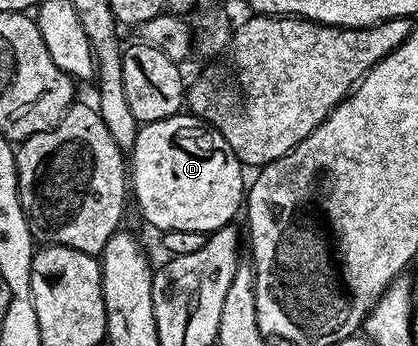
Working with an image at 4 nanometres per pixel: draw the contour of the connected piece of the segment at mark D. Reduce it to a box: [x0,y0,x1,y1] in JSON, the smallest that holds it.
[130,115,246,233]

